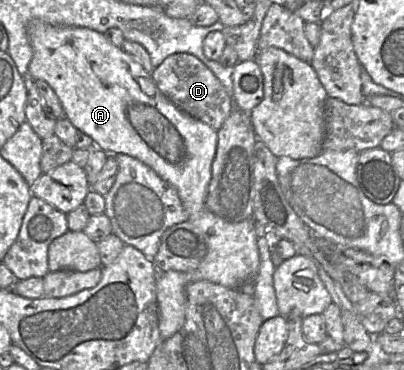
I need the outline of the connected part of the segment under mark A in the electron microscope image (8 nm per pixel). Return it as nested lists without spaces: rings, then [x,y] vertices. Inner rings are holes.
[[[32,20],[27,25],[27,34],[33,50],[27,75],[33,80],[45,81],[53,89],[62,104],[65,117],[78,131],[90,136],[94,146],[109,155],[126,154],[138,159],[173,186],[188,213],[187,221],[199,229],[206,242],[207,252],[196,269],[189,272],[159,272],[157,301],[162,339],[170,338],[185,322],[185,288],[189,283],[207,280],[239,290],[244,284],[254,282],[260,267],[255,221],[246,219],[238,223],[227,222],[205,207],[211,166],[217,149],[217,131],[172,103],[160,92],[151,74],[139,61],[113,45],[102,33],[84,27],[54,26],[40,20]]]

